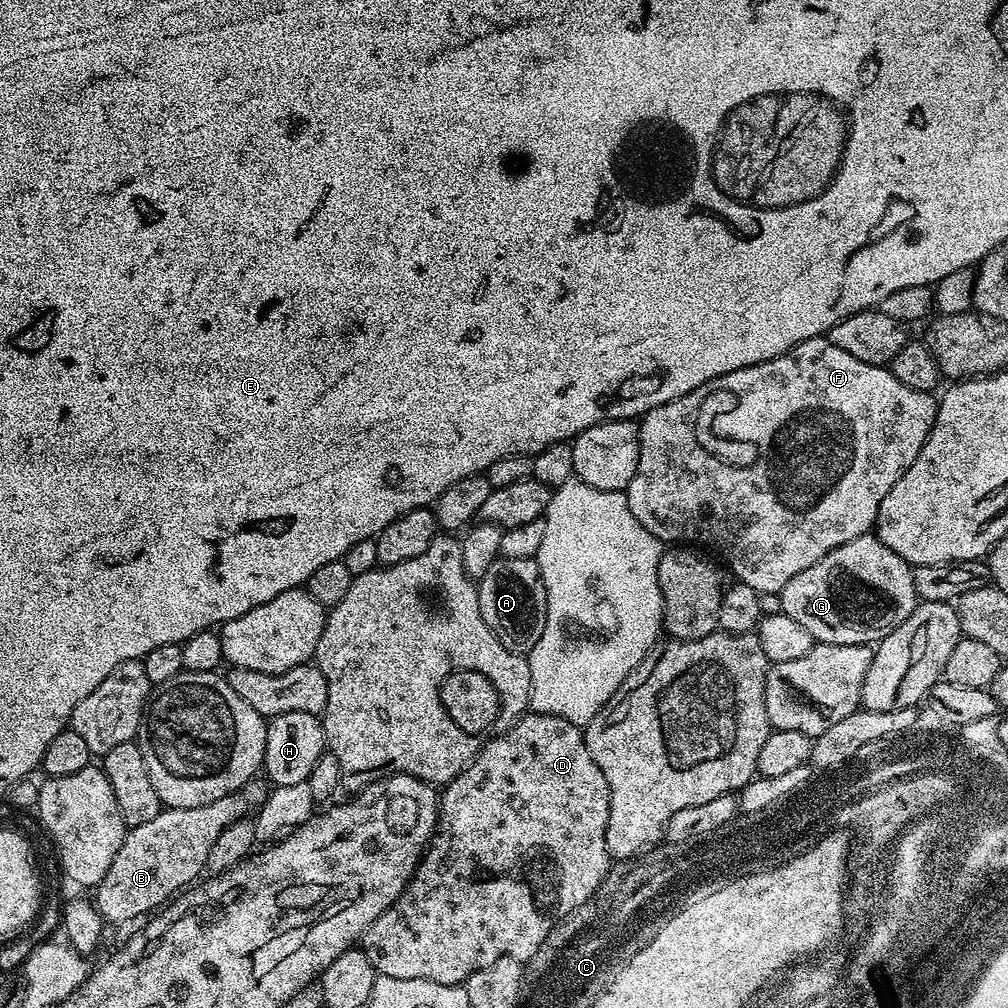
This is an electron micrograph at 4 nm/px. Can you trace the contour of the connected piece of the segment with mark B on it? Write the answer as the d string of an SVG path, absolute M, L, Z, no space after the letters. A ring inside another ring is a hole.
M253 778L247 780L238 790L234 790L234 794L226 794L226 798L206 802L206 806L164 808L158 814L158 818L150 818L150 822L142 822L142 826L128 828L122 838L122 847L119 848L118 855L114 862L110 862L110 870L106 870L106 878L102 878L102 882L94 889L96 909L105 921L112 925L136 920L139 916L147 917L161 906L167 905L177 893L187 889L201 875L200 871L205 871L210 849L214 847L218 834L222 834L222 830L226 830L234 822L251 817L264 805L269 791L270 784L267 779Z

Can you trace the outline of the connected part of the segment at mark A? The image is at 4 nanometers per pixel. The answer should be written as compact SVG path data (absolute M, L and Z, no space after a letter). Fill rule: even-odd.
M500 556L492 563L490 570L479 577L476 593L486 626L490 626L506 650L521 654L534 650L534 642L538 642L538 638L542 638L542 630L546 630L548 613L546 586L535 559Z

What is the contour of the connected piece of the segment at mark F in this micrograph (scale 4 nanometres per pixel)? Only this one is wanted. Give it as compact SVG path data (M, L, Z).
M815 336L778 358L722 374L682 398L644 413L639 421L640 468L626 490L627 511L643 531L654 534L660 541L668 542L681 536L696 544L709 544L732 567L739 583L761 594L779 594L794 574L802 574L802 570L814 566L814 562L830 554L832 548L865 535L875 525L882 498L894 490L894 482L898 482L898 478L902 478L902 474L906 474L906 470L916 461L930 430L936 424L937 403L937 397L931 392L919 392L910 390L910 386L902 386L902 382L898 382L887 367L862 362L854 358L854 354L846 354L846 350L838 350L838 346L824 336Z

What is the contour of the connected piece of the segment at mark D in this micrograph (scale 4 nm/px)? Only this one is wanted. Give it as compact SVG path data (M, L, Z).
M529 711L527 714L519 717L511 725L512 728L505 736L496 736L489 744L485 743L477 752L476 757L468 763L453 780L446 785L446 790L441 791L438 796L438 830L432 834L432 839L428 842L428 847L424 850L419 864L416 865L414 878L408 881L407 888L400 896L397 903L393 904L391 909L381 914L373 924L366 929L362 937L363 951L368 953L370 962L376 967L377 973L382 976L423 976L430 978L439 984L459 984L463 985L467 977L471 976L477 968L485 968L490 966L500 956L524 956L524 948L532 948L532 940L540 940L542 934L548 934L553 923L564 919L569 912L575 912L577 907L584 903L585 899L592 895L592 889L599 887L600 881L604 880L608 874L610 867L610 857L608 855L608 847L606 846L606 826L608 825L608 783L606 778L601 776L598 770L598 762L594 762L590 758L590 750L586 750L584 745L584 733L577 725L566 722L565 720L557 720L550 714L545 712Z

